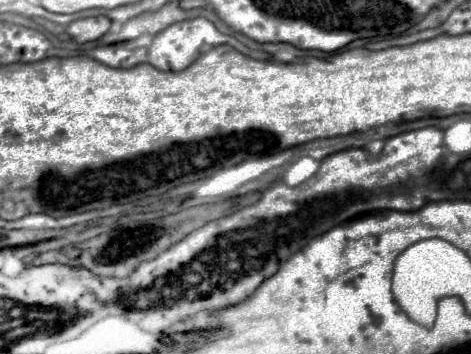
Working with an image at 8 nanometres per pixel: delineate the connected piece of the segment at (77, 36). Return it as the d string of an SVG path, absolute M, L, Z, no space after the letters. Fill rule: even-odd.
M98 15L98 17L76 19L66 27L66 31L76 43L86 43L86 41L100 39L110 29L110 25L112 25L112 21L108 17Z

